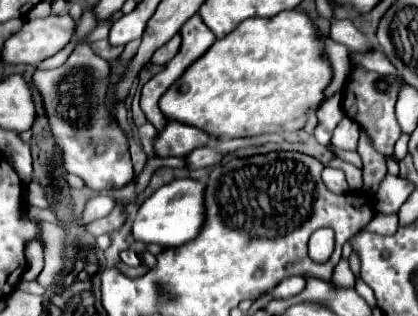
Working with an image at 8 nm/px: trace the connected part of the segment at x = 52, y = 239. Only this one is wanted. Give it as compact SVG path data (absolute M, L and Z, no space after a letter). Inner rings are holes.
M40 223L40 239L44 245L44 269L38 275L38 283L42 287L48 287L54 279L54 275L62 269L60 253L64 247L64 231L56 227L54 223Z

